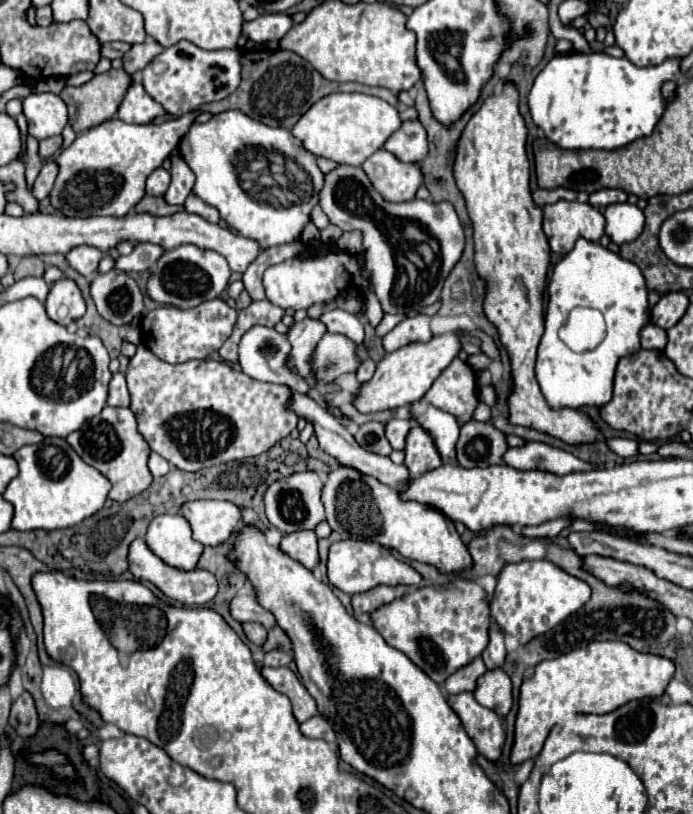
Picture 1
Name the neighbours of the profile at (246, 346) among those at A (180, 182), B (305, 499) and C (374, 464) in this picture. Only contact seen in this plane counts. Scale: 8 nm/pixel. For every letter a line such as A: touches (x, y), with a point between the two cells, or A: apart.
A: apart
B: apart
C: touches (298, 391)

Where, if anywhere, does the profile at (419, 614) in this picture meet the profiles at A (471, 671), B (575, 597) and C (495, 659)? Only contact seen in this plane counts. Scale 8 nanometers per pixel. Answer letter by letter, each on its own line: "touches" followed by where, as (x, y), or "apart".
A: touches (458, 668)
B: touches (489, 612)
C: touches (488, 638)

